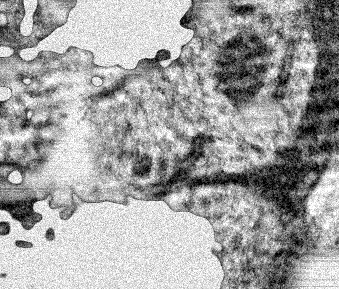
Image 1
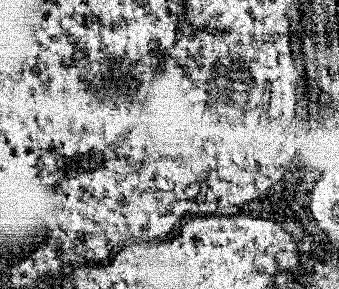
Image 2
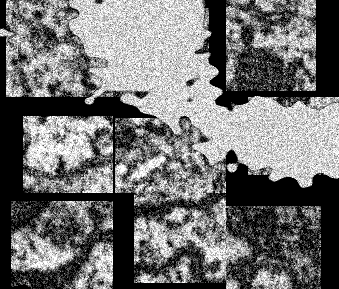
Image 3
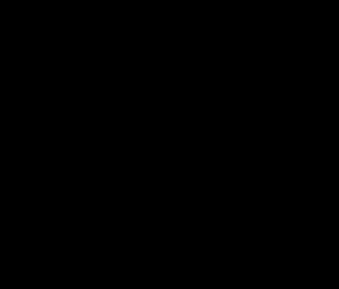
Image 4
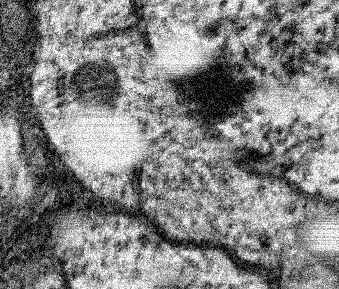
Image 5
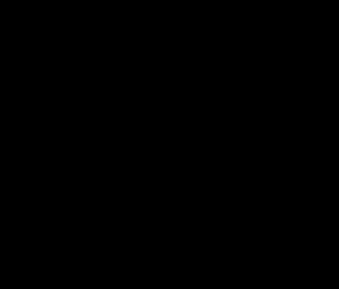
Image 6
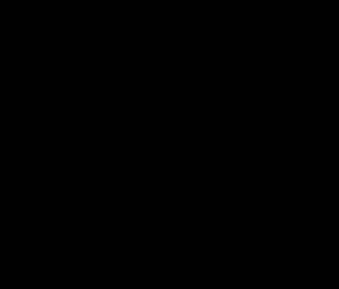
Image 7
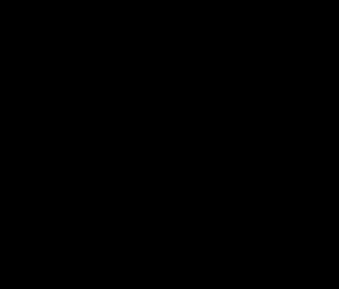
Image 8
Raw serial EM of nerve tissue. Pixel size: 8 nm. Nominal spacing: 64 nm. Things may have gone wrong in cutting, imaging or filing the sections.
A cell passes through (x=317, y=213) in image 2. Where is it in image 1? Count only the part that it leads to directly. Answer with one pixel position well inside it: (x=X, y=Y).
(x=328, y=202)

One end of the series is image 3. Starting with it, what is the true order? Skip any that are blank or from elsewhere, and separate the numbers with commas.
3, 5, 2, 1

